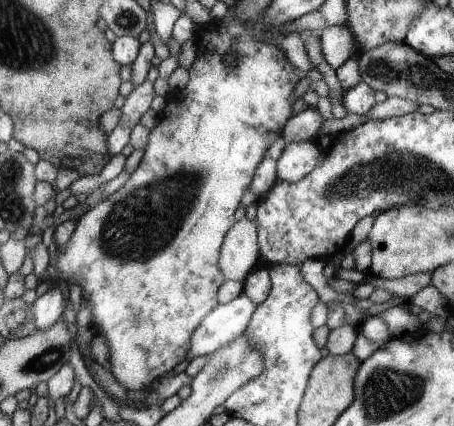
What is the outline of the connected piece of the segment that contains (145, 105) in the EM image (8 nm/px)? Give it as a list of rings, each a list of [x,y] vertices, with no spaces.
[[[149,80],[144,81],[140,87],[135,87],[130,94],[125,97],[125,103],[121,107],[121,118],[119,123],[132,129],[141,123],[141,117],[150,109],[152,99],[156,97],[154,84]]]

